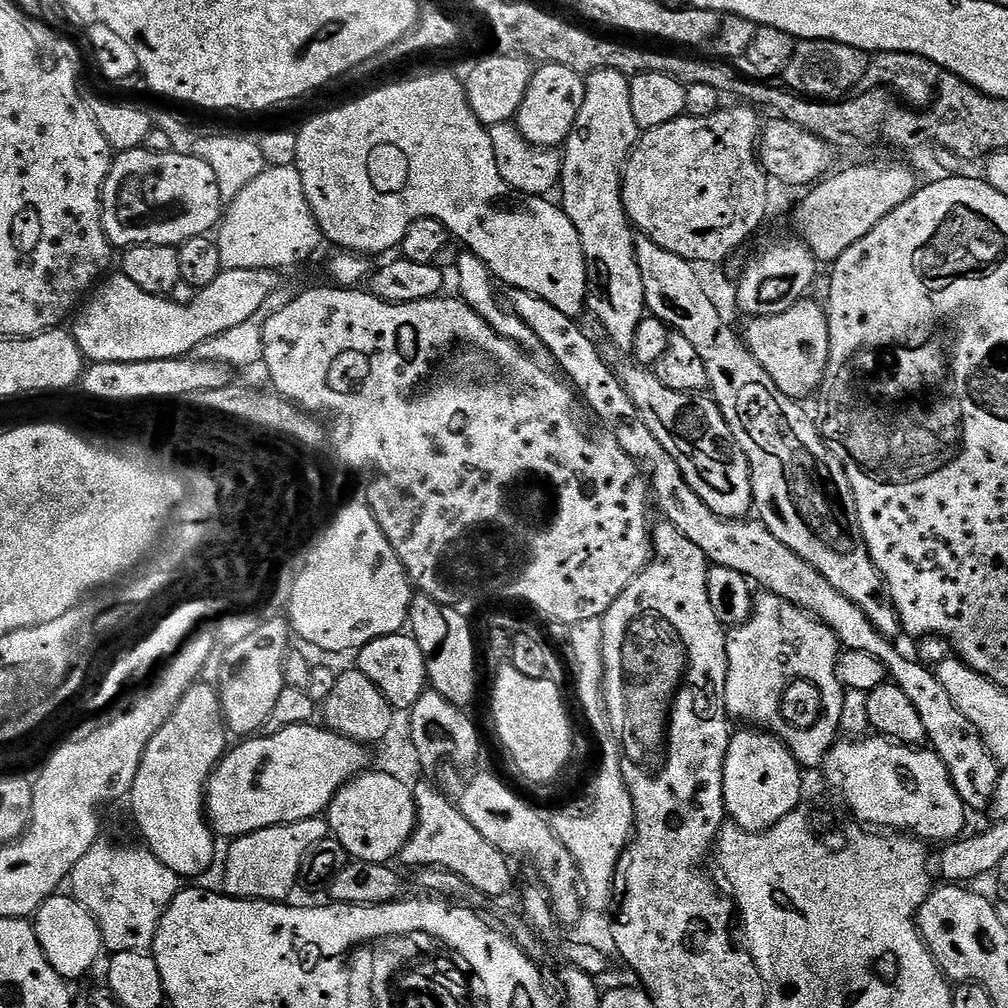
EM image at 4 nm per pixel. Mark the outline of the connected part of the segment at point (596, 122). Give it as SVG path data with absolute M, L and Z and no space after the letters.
M609 68L587 73L580 114L562 145L559 203L570 222L574 222L574 230L578 230L582 242L588 271L585 305L598 318L613 344L624 352L631 351L638 326L646 315L634 225L624 209L624 167L641 135L630 106L629 77Z

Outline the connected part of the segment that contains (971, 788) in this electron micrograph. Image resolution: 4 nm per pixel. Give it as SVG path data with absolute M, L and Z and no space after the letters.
M639 418L626 422L618 433L618 439L622 450L626 450L628 456L646 469L650 477L650 488L654 493L655 507L657 504L664 515L661 517L682 530L682 534L686 534L686 538L690 538L690 542L694 542L694 546L698 546L698 550L706 554L709 565L718 564L730 570L738 570L738 574L747 576L749 581L757 585L760 583L761 589L794 602L824 624L829 624L845 649L862 650L877 656L887 668L889 677L906 694L906 698L914 702L914 710L918 710L922 718L927 743L931 751L937 752L942 758L965 805L969 809L989 807L1002 771L1001 765L988 752L980 732L970 718L954 704L935 671L927 672L918 661L903 656L892 645L895 643L872 625L872 620L861 608L836 590L830 582L826 582L826 578L822 578L822 574L818 574L818 570L814 570L810 562L798 558L798 554L794 554L790 546L778 542L778 538L770 534L770 530L759 518L726 520L710 510L710 506L706 506L706 502L702 502L702 498L694 494L682 470L678 470L678 462L674 462L674 458L670 458L670 454L662 450L658 438L650 434L650 430Z

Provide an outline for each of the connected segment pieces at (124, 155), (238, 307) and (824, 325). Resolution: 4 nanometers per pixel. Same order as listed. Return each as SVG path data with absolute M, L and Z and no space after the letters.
M143 146L119 153L112 161L108 176L104 180L104 190L100 193L108 241L113 249L123 250L143 244L179 246L190 238L209 235L222 220L220 196L222 197L222 189L218 186L218 178L214 178L214 170L210 170L207 162L195 154L188 153L187 156L179 150L151 152Z
M223 269L210 286L197 291L191 302L177 304L171 298L146 294L146 290L134 286L130 278L115 275L109 275L91 293L92 301L79 309L80 317L79 312L75 317L74 335L88 362L146 362L187 357L195 353L202 342L226 330L234 330L234 326L242 326L242 322L257 319L262 313L262 302L276 292L279 283L275 269Z
M805 298L782 314L749 319L748 329L742 332L754 358L763 366L766 374L774 378L774 386L797 402L803 401L803 396L811 397L819 389L830 358L827 311L810 301Z

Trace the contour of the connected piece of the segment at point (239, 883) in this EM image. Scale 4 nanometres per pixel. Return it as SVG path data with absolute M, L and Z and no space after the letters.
M315 816L293 824L279 824L262 830L254 830L245 836L235 837L228 848L228 857L224 860L224 888L230 896L240 900L270 900L284 902L295 890L300 880L302 858L306 850L319 840L327 840L330 829L327 819Z

